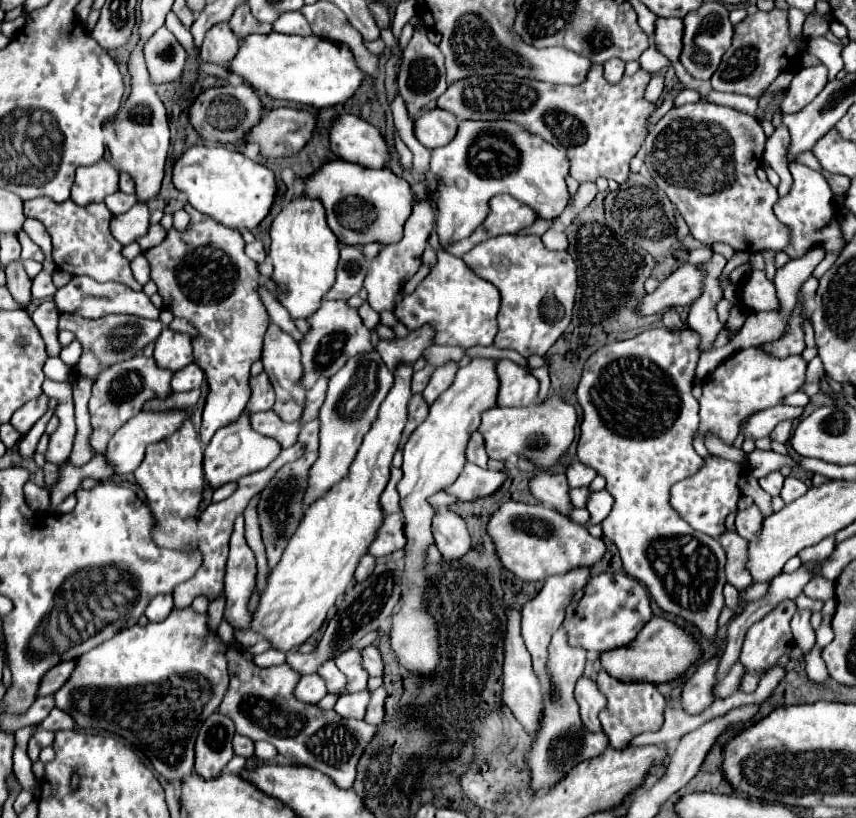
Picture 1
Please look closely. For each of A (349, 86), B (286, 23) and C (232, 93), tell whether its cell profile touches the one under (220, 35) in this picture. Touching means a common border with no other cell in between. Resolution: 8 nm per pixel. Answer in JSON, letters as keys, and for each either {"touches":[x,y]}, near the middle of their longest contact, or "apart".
{"A":{"touches":[236,53]},"B":"apart","C":"apart"}

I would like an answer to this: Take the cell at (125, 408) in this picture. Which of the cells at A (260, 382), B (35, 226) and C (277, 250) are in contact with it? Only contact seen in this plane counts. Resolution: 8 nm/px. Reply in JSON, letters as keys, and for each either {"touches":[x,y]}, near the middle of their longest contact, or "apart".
{"A":"apart","B":"apart","C":"apart"}

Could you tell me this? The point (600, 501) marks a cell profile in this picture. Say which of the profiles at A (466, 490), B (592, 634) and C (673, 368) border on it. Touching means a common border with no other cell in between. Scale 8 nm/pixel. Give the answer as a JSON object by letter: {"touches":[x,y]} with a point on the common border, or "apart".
{"A":"apart","B":"apart","C":{"touches":[612,504]}}

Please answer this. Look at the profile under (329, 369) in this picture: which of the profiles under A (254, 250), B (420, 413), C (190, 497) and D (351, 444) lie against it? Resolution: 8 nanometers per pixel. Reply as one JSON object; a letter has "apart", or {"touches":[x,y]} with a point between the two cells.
{"A":"apart","B":"apart","C":"apart","D":{"touches":[350,358]}}

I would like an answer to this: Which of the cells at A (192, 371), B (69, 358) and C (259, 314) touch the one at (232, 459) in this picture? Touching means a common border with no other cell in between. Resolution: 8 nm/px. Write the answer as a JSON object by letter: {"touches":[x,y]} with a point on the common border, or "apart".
{"A":"apart","B":"apart","C":{"touches":[221,428]}}

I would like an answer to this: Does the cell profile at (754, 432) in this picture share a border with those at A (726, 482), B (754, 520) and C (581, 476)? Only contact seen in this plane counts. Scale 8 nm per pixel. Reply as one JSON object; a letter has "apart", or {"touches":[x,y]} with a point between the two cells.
{"A":"apart","B":"apart","C":"apart"}

